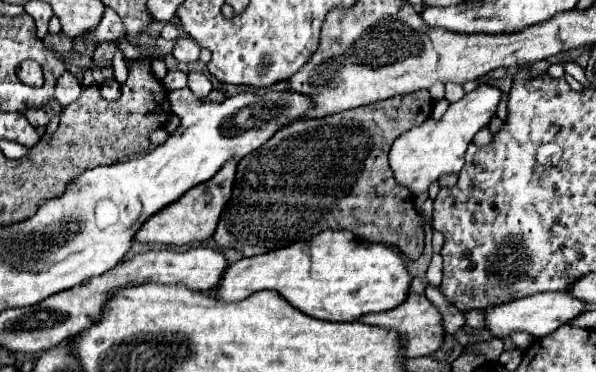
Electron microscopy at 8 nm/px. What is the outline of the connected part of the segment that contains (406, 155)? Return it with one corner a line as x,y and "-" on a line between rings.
480,84
474,92
464,94
462,100
450,104
448,112
440,120
428,118
420,126
414,126
412,130
400,134
388,152
388,162
396,182
404,186
412,196
420,196
440,176
458,174
464,166
464,154
470,140
482,126
490,122
492,114
496,112
498,100
500,90
496,86

